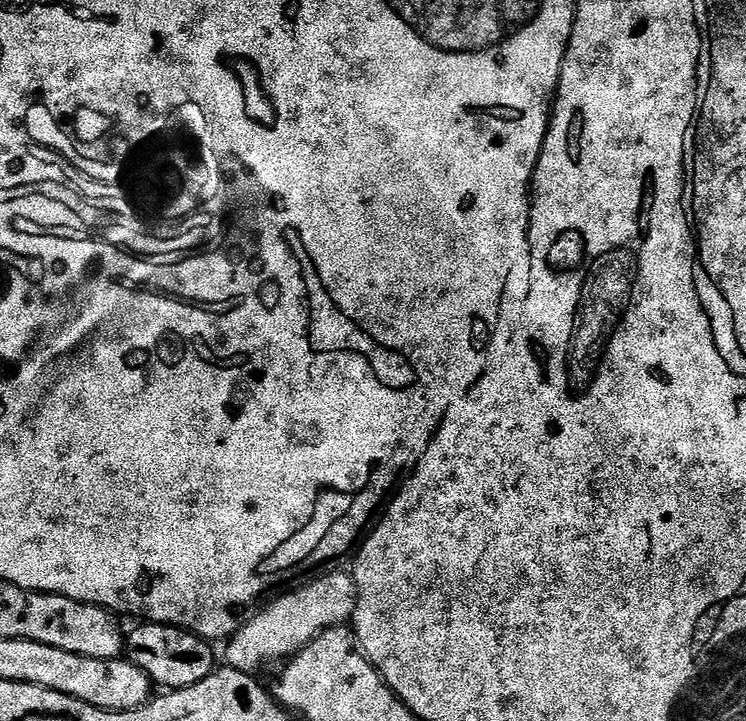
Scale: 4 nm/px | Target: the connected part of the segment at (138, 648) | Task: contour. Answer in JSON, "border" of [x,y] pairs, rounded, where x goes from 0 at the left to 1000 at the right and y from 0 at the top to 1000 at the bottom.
{"border":[[[184,865],[188,867],[169,882],[169,914],[186,924],[204,942],[205,950],[220,957],[260,951],[260,946],[271,946],[271,940],[290,931],[292,917],[284,900],[288,897],[269,882],[227,865]]]}

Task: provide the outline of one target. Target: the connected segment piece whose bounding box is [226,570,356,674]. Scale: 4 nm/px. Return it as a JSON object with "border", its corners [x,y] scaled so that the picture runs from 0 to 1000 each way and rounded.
{"border":[[[456,791],[425,798],[429,799],[425,804],[414,803],[375,824],[382,827],[371,825],[365,829],[371,832],[361,831],[342,853],[328,860],[316,881],[304,889],[304,925],[339,935],[347,933],[346,929],[353,921],[365,921],[369,915],[381,918],[395,910],[437,872],[465,867],[477,845],[477,807],[468,795],[465,799],[461,793],[450,792]]]}

